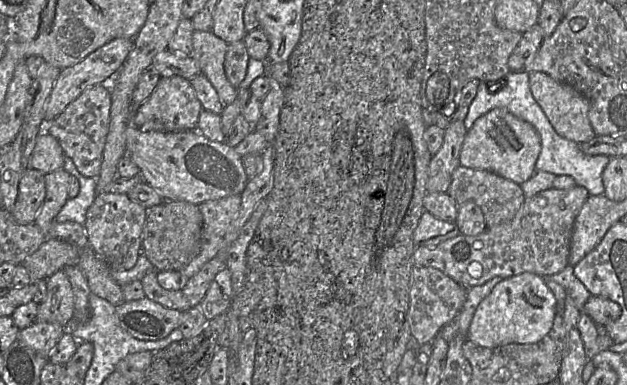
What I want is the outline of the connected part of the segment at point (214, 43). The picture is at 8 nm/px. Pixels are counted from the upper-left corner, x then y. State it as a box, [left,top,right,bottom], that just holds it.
[192,31,237,106]

